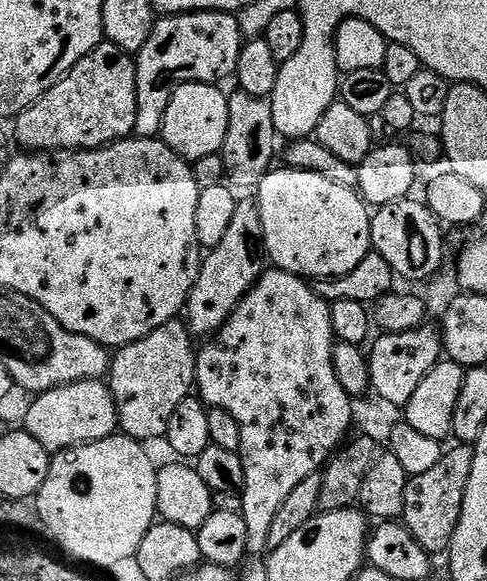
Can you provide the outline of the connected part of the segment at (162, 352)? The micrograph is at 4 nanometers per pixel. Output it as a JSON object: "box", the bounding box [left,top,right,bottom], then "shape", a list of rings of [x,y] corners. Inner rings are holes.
{"box":[107,321,196,444],"shape":[[[184,321],[163,324],[143,336],[143,340],[120,347],[112,355],[107,375],[107,385],[117,405],[120,433],[142,444],[148,443],[148,438],[164,439],[167,424],[171,424],[171,412],[194,393],[196,377],[195,338]]]}

